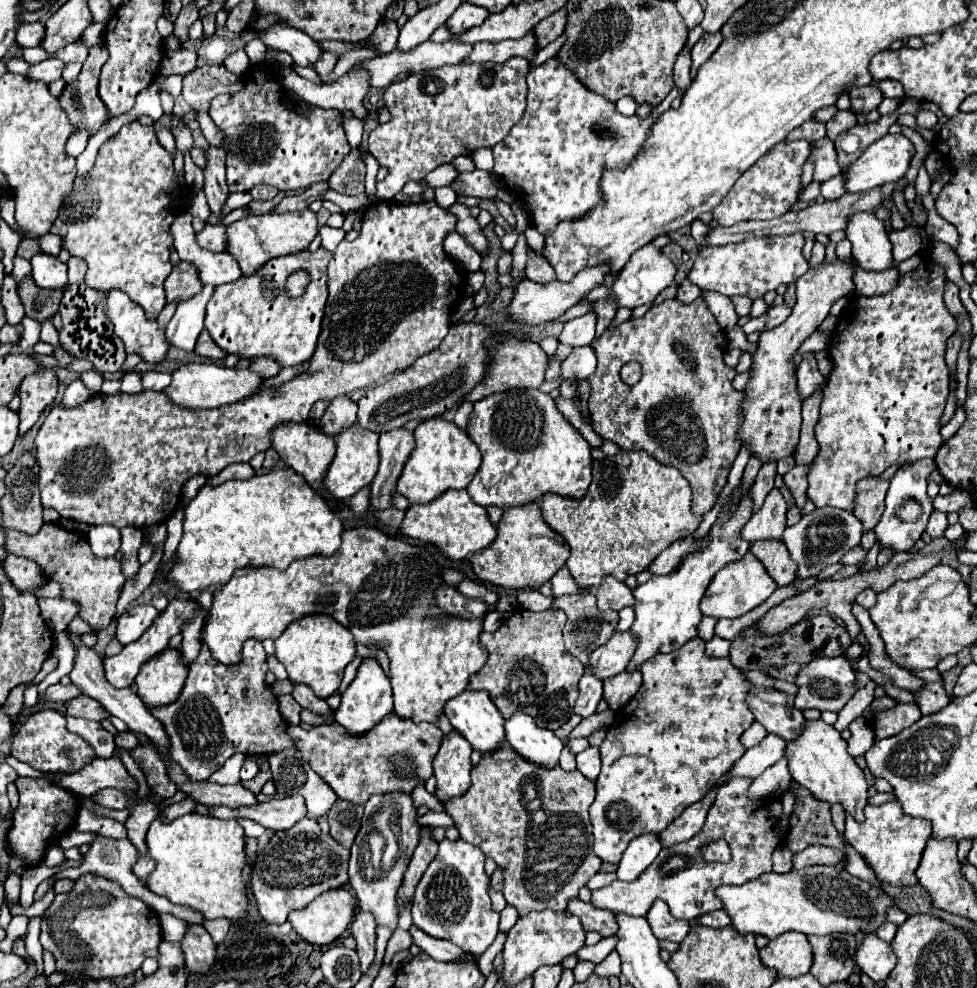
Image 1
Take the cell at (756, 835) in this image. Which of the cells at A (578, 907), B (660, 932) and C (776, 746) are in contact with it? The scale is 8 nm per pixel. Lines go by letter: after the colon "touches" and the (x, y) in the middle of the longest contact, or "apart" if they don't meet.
A: touches (601, 907)
B: touches (668, 910)
C: touches (742, 776)

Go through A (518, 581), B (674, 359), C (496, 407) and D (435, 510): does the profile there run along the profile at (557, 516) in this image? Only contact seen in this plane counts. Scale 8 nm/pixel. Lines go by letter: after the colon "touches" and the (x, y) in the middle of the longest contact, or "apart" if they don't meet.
A: touches (555, 532)
B: touches (673, 467)
C: touches (568, 497)
D: apart

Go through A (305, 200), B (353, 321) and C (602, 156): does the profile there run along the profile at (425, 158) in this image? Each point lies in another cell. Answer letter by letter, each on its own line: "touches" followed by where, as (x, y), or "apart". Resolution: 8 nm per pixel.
A: apart
B: touches (385, 200)
C: touches (523, 110)

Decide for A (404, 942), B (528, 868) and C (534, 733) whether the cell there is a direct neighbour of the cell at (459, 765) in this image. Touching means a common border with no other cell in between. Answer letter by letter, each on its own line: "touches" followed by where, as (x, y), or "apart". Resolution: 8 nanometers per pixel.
A: apart
B: touches (465, 792)
C: apart

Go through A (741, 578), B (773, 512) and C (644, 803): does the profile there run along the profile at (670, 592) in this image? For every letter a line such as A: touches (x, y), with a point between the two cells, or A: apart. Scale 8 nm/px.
A: touches (713, 578)
B: touches (743, 528)
C: touches (668, 651)

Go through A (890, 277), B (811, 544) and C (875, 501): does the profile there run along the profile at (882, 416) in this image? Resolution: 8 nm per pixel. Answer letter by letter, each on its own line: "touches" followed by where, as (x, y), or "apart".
A: touches (888, 291)
B: touches (836, 507)
C: touches (856, 489)

